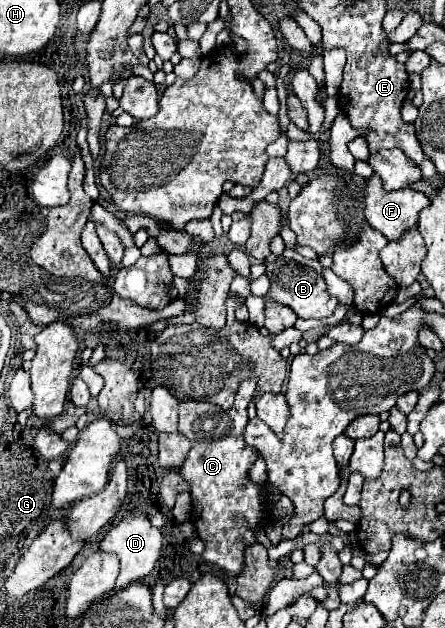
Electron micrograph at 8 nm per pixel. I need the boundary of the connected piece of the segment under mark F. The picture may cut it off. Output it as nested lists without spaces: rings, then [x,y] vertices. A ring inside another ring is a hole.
[[[373,175],[365,187],[365,219],[369,225],[377,231],[381,231],[389,241],[399,241],[403,233],[417,227],[419,211],[429,205],[429,197],[421,191],[413,189],[397,189],[397,191],[385,191],[383,181],[379,175]]]

